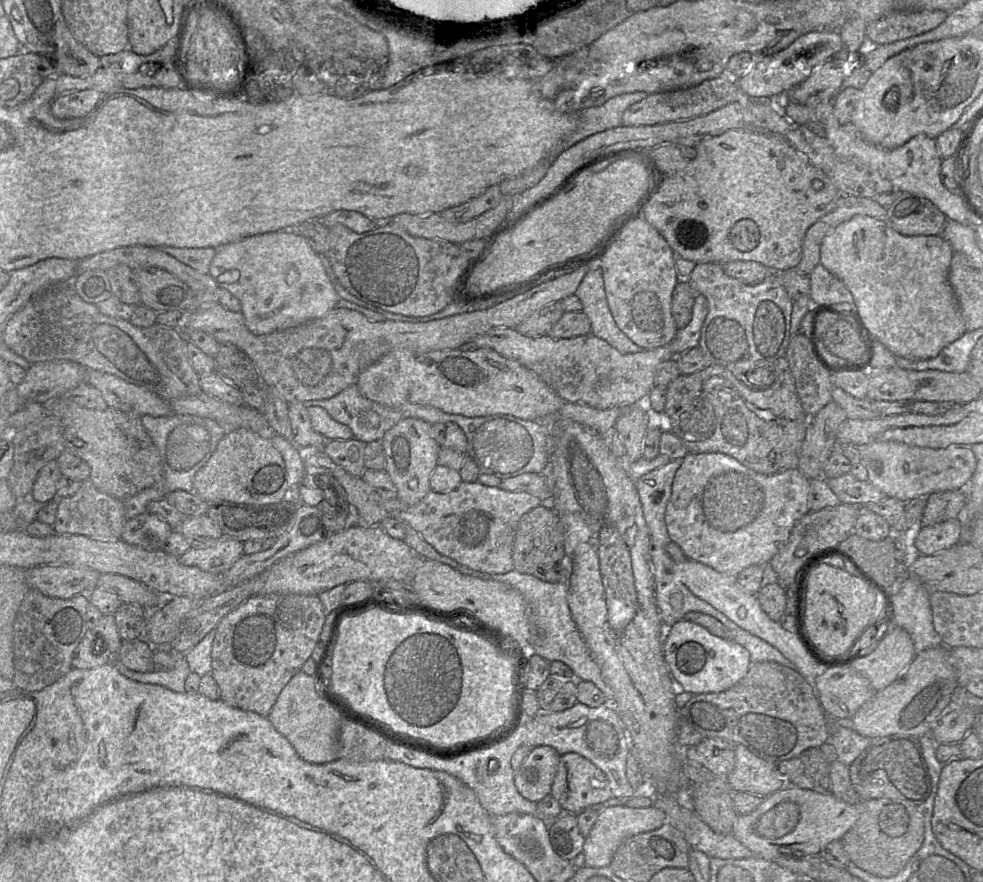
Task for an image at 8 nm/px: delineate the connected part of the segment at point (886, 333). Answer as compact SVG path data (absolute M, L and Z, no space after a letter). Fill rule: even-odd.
M857 215L838 225L827 234L820 247L820 264L830 273L840 279L853 296L853 307L865 326L874 335L876 341L883 344L897 357L908 360L923 360L934 358L947 345L960 338L965 332L965 324L953 289L948 281L949 267L953 257L953 249L950 243L940 236L903 236L889 228L883 219L875 219L870 216Z

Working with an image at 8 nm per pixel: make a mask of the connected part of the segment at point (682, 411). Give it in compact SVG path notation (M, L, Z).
M781 357L776 361L774 372L775 382L764 391L750 389L728 369L720 365L710 364L694 374L681 374L666 388L663 414L671 423L671 432L680 439L688 452L723 453L761 474L771 475L798 469L800 450L805 440L810 417L802 408L786 357Z

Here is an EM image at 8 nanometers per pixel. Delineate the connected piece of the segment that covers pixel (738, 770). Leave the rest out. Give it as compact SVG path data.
M740 744L734 745L734 753L735 765L726 777L731 791L765 797L786 786L776 764L755 756Z

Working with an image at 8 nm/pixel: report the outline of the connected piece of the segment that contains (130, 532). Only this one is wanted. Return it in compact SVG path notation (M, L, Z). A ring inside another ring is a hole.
M143 513L127 520L121 538L147 550L166 550L168 538L173 532L164 518L154 513Z

